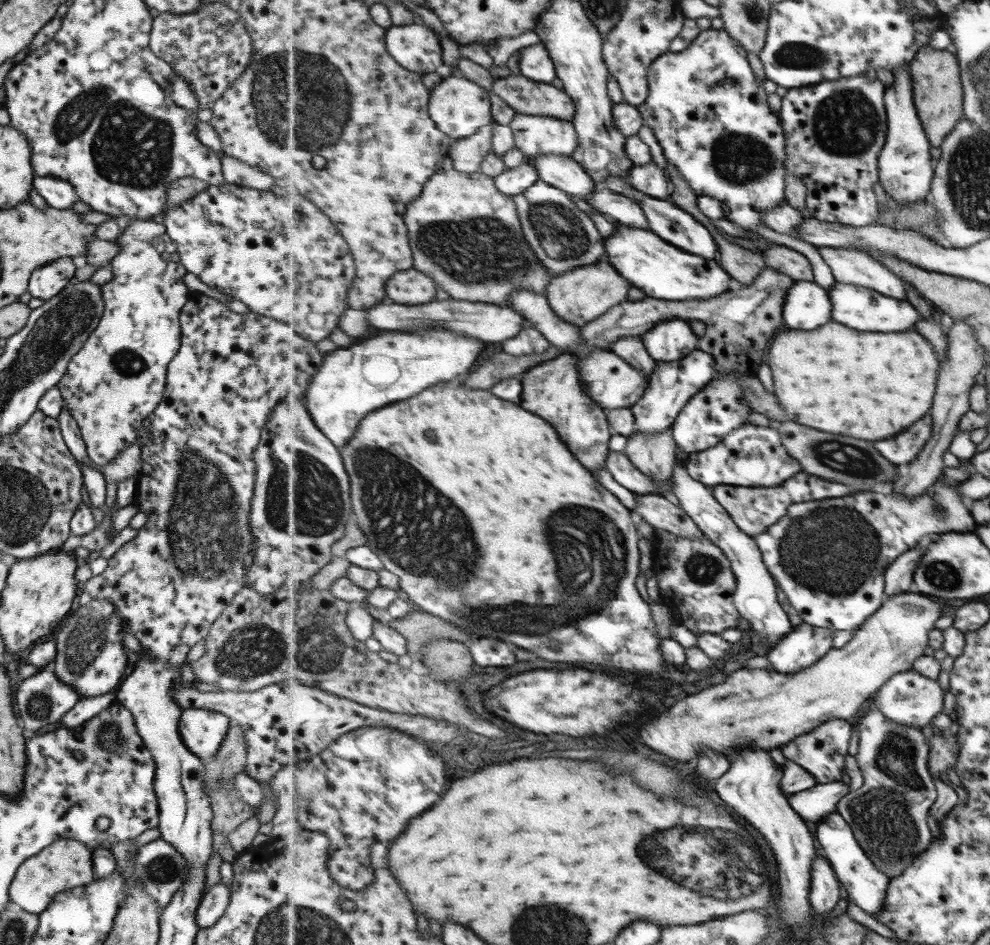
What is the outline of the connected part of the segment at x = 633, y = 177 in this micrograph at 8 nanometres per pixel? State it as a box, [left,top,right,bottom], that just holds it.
[627,162,673,201]

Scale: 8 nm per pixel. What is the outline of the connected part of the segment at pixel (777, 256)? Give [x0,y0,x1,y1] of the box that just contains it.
[763,244,814,281]

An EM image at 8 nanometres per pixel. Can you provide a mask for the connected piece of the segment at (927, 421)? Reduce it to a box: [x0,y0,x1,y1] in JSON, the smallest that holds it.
[875,416,933,466]

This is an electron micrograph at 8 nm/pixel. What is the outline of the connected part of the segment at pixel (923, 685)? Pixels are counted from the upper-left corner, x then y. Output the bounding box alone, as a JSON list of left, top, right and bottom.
[872,670,945,728]

